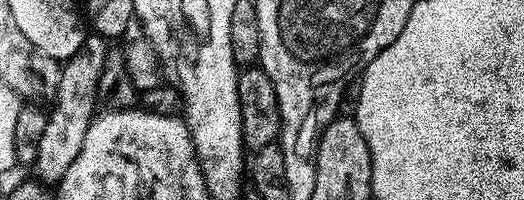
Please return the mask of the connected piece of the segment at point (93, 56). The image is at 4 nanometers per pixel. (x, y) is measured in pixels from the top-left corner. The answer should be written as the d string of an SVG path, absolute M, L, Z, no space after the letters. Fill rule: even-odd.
M93 32L79 44L79 52L75 56L64 59L59 78L59 88L55 95L57 110L49 114L41 135L37 138L37 155L33 158L33 170L38 179L46 184L56 184L62 176L75 164L75 156L79 156L79 148L83 148L83 140L87 136L87 128L99 110L97 89L99 78L104 70L104 58L107 42L100 34Z

